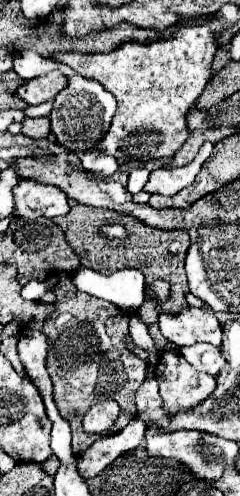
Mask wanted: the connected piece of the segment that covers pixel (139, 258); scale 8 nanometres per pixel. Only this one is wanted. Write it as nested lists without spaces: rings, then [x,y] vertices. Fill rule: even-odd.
[[[70,201],[68,215],[60,215],[52,221],[64,231],[68,245],[78,253],[80,263],[84,267],[90,267],[98,273],[114,273],[122,267],[142,269],[146,275],[146,283],[152,283],[154,279],[166,279],[172,287],[172,295],[164,303],[158,305],[160,313],[176,315],[184,307],[188,307],[188,301],[186,301],[188,283],[186,283],[186,271],[184,271],[184,259],[186,259],[186,251],[190,247],[188,231],[160,231],[154,227],[146,227],[144,223],[130,219],[128,215],[120,215],[110,209],[96,209],[96,207],[80,205],[76,201]],[[112,223],[122,223],[128,237],[126,239],[102,237],[100,229],[104,225],[112,225]]]

